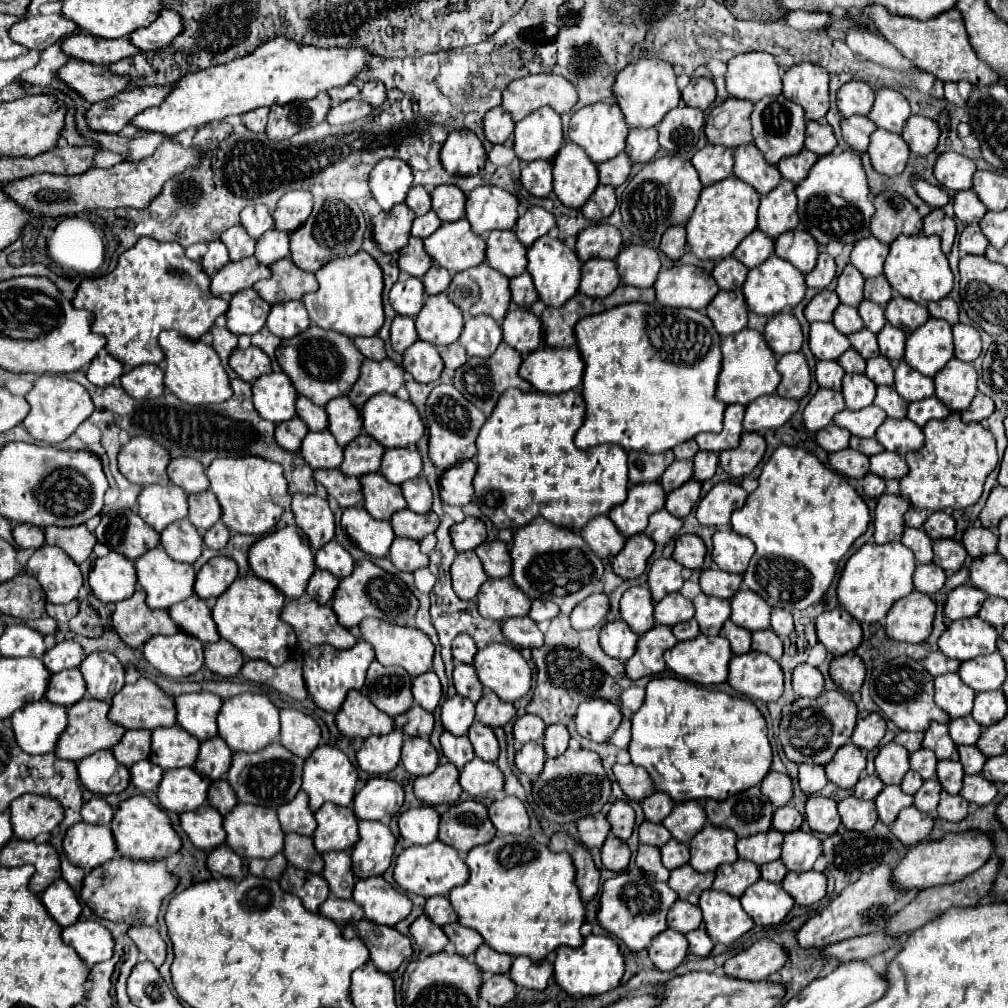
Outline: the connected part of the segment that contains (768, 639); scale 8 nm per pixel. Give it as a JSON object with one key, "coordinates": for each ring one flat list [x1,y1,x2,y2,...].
{"coordinates":[[766,628,766,630,760,630,760,632,752,634,752,650,764,652,764,654,772,656,774,660,780,660,780,656,782,656,782,642,772,632,772,628]]}

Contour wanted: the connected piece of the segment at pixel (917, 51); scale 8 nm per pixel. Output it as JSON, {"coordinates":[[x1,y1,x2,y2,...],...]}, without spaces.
{"coordinates":[[872,4,862,10,864,16,870,18,872,30,880,32,900,54,904,54,918,70,924,70,932,76,936,76,942,82,960,82,968,80,974,86,990,86,998,82,998,74,988,68,988,64,980,62,978,56,972,52,968,44,968,34,962,22,962,16,956,8,950,8,942,12,942,16,936,16,932,20,914,20,904,16,894,16,886,12,886,8]]}

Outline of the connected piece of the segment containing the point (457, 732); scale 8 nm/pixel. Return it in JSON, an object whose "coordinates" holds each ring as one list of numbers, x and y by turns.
{"coordinates":[[452,696,442,704,442,724,454,736,464,736,474,720,474,702,464,696]]}

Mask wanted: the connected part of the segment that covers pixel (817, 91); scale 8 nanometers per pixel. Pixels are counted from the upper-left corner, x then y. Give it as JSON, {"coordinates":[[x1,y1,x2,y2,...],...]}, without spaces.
{"coordinates":[[802,62,792,66,782,76,784,96,800,104,808,120,820,120,826,116,828,102,828,72,822,66]]}

